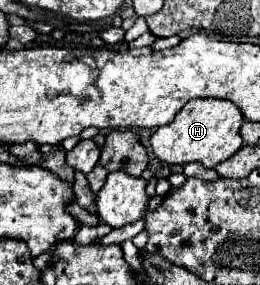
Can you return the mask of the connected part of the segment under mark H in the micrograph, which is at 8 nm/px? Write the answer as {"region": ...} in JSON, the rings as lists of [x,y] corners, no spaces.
{"region":[[[191,99],[171,123],[159,127],[151,135],[151,147],[155,155],[169,165],[201,163],[207,169],[213,169],[221,161],[229,159],[243,147],[239,129],[243,125],[243,113],[237,105],[225,99]]]}

